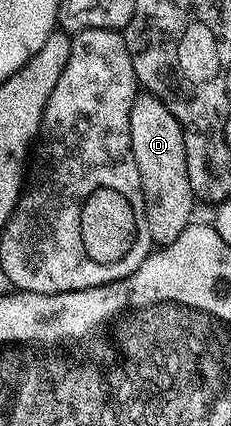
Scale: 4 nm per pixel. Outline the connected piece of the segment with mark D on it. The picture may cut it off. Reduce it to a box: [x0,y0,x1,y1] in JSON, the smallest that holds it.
[130,93,196,247]

